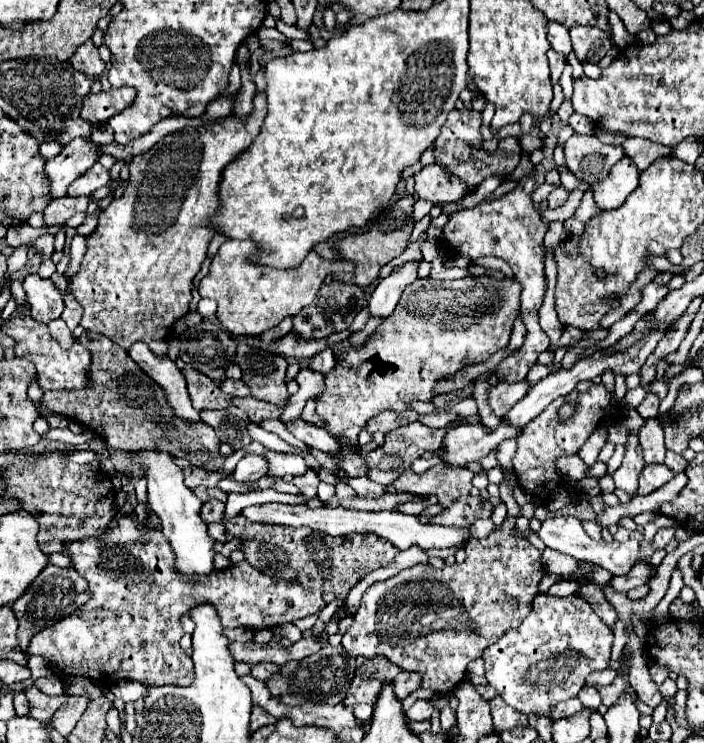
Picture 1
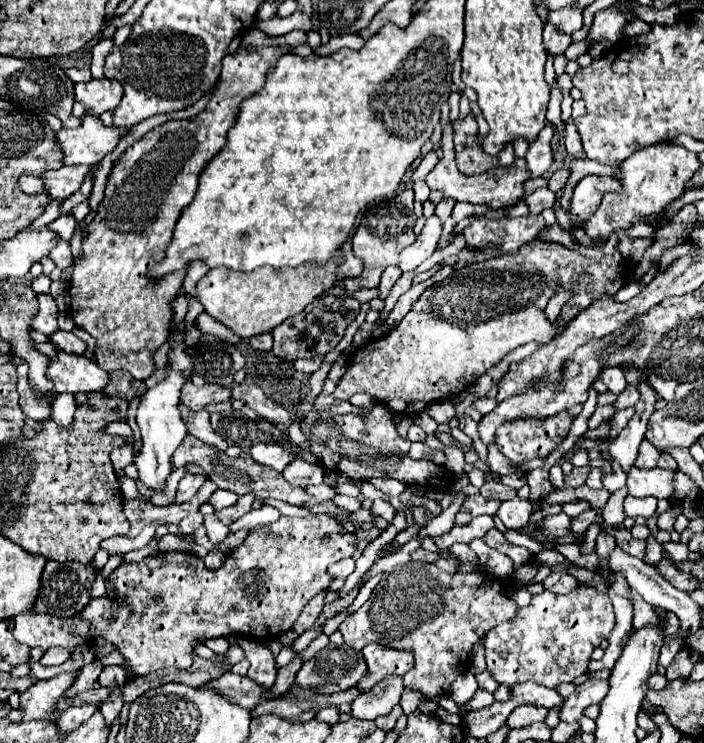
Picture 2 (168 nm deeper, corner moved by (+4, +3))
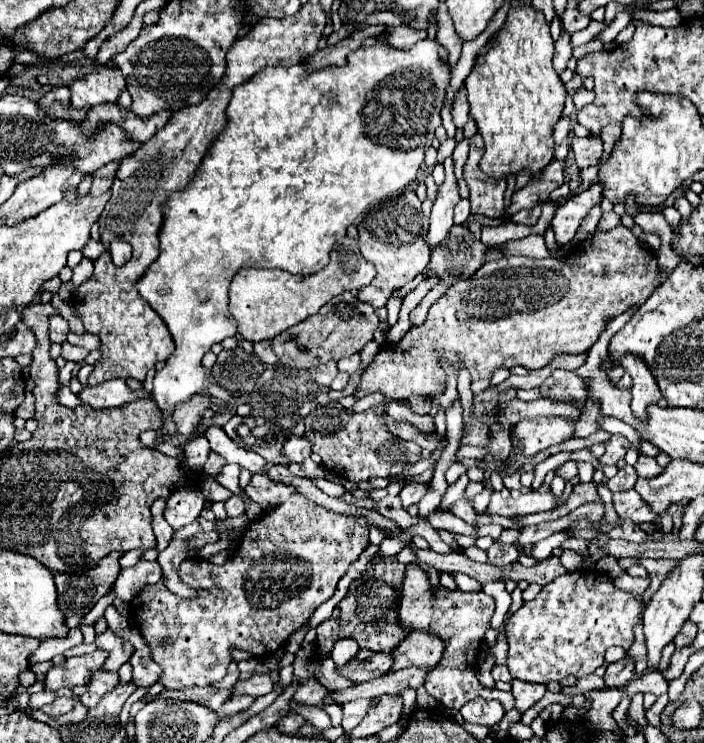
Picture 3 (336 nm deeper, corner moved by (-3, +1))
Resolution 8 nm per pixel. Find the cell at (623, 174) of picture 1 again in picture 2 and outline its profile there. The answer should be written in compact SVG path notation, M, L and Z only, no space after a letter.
M585 176L577 182L571 200L571 214L575 222L585 222L599 208L607 192L621 192L621 182L615 176Z

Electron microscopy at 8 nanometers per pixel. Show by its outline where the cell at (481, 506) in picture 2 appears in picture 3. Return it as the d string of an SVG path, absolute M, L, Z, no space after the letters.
M500 490L492 494L492 502L486 510L486 514L500 514L506 518L512 518L516 514L534 514L542 510L552 510L560 504L560 498L554 494L540 494L540 492L510 492L510 490Z

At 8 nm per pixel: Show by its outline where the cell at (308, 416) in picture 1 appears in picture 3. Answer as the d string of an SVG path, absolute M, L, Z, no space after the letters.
M378 404L360 414L348 414L336 406L318 406L306 416L306 436L314 444L314 452L320 454L324 468L342 472L348 480L360 482L370 478L386 478L400 474L404 468L420 460L420 446L394 436L384 422L386 408Z

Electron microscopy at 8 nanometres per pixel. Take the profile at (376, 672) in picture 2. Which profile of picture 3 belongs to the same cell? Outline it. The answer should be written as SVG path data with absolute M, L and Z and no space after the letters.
M414 630L394 652L392 670L404 666L436 666L442 658L446 644L440 636L430 634L428 630Z

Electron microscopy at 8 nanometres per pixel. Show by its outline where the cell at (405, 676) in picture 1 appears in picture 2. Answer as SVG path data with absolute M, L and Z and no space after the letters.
M387 676L379 684L375 684L369 692L359 694L351 706L351 716L359 720L375 720L377 716L385 716L391 712L395 704L399 704L403 694L403 676Z

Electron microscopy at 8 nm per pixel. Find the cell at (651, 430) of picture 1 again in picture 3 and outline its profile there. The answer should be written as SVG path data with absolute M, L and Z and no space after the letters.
M640 456L634 468L640 478L656 478L658 474L662 474L662 468L656 464L656 460L648 456Z

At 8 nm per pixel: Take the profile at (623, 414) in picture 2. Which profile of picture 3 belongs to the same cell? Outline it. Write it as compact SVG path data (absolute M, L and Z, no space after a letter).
M612 436L612 440L606 444L606 452L602 458L598 458L598 468L602 466L614 466L620 458L626 456L630 448L630 442L624 438L624 436Z

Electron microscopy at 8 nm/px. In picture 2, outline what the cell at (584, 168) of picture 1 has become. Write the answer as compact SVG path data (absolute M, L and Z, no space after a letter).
M567 124L567 128L565 128L565 148L575 158L587 158L583 144L581 144L581 136L579 136L575 124Z

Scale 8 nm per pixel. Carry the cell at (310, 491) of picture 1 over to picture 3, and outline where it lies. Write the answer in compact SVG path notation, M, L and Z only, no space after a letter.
M306 458L304 462L300 462L300 464L290 464L288 466L288 470L292 472L292 474L296 474L296 476L304 476L304 478L308 478L308 476L324 476L324 468L320 466L320 464L316 464L312 458Z

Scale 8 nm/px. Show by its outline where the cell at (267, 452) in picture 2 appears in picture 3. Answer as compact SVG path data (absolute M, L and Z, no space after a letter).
M292 436L284 446L284 456L290 462L302 462L312 454L312 442L304 436Z

